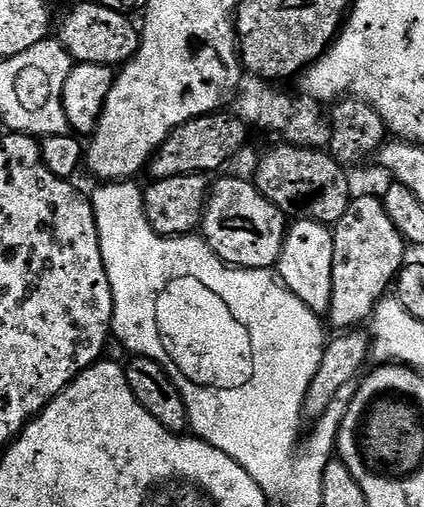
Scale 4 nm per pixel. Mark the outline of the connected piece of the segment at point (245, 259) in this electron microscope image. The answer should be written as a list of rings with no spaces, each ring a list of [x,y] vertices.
[[[249,178],[222,179],[215,187],[213,184],[209,188],[206,209],[200,224],[200,231],[211,249],[227,265],[247,269],[270,269],[277,264],[280,253],[282,252],[282,242],[286,239],[287,226],[287,216],[283,215],[276,205],[272,205],[267,201]]]

